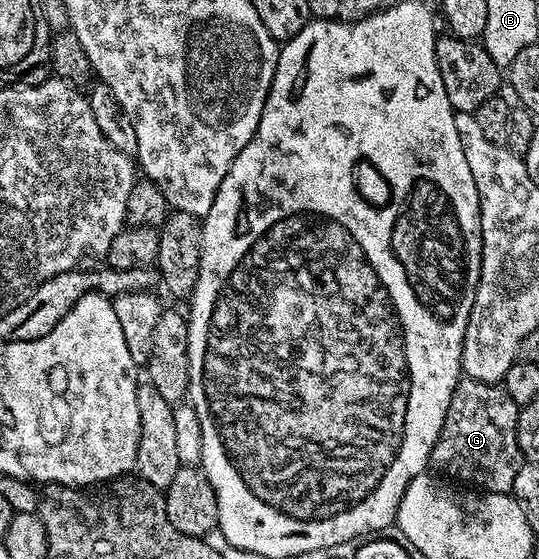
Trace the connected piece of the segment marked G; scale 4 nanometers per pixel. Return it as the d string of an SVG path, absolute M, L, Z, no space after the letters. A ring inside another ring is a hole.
M461 379L450 398L444 425L430 457L431 467L436 467L435 471L449 481L461 480L464 486L511 493L514 474L518 474L522 463L516 441L520 409L521 405L516 404L503 387L484 384L481 380Z

